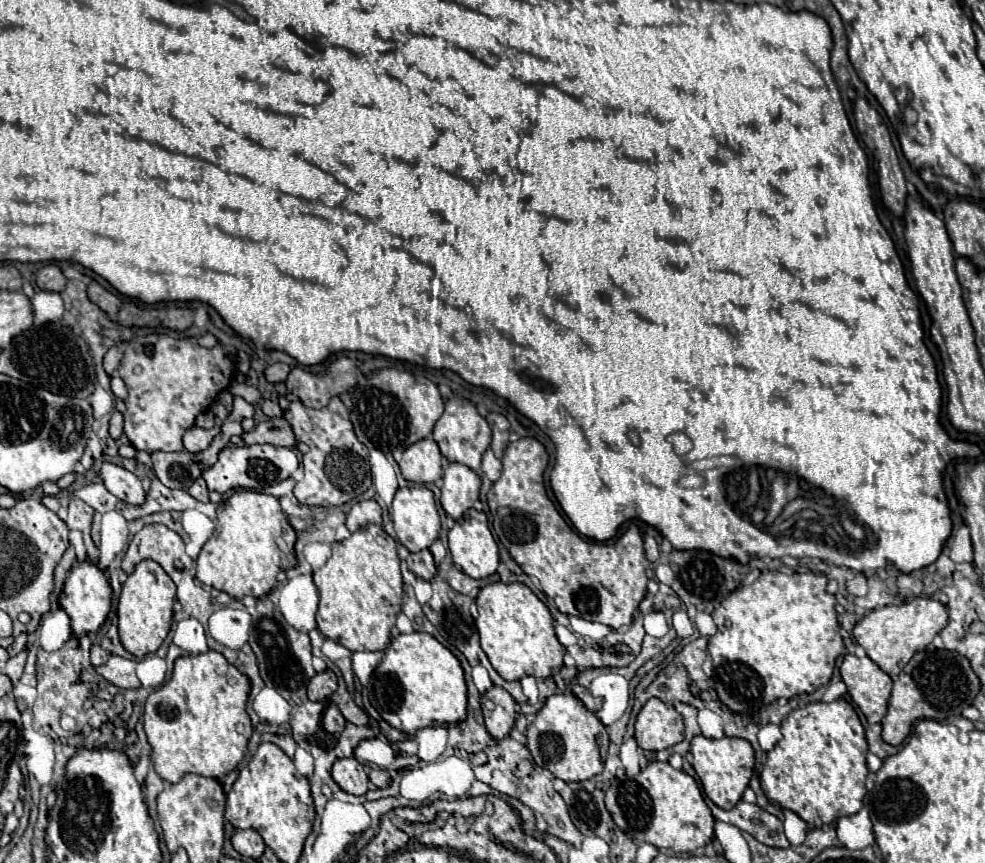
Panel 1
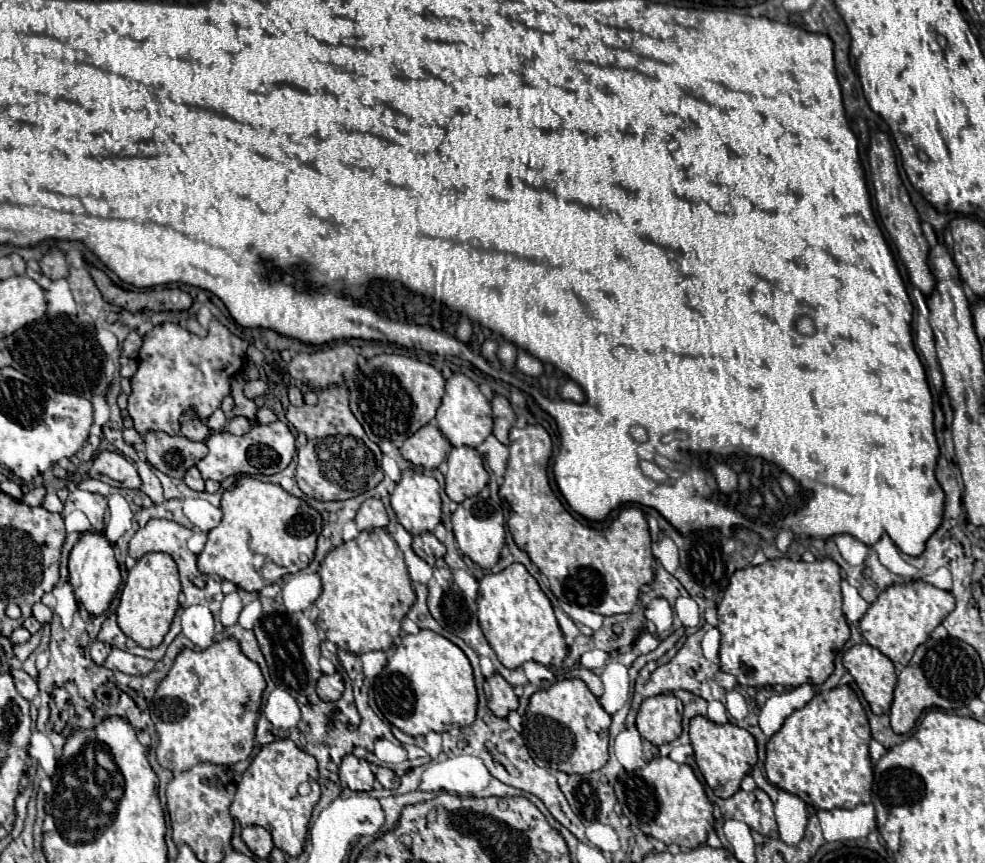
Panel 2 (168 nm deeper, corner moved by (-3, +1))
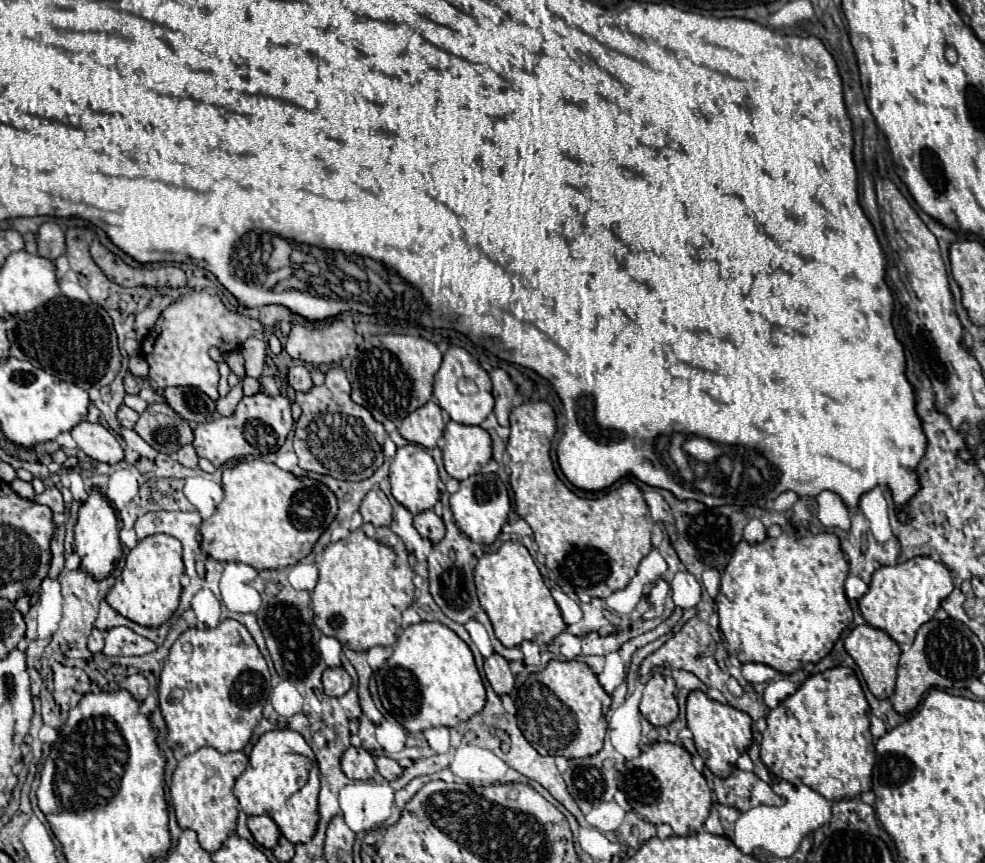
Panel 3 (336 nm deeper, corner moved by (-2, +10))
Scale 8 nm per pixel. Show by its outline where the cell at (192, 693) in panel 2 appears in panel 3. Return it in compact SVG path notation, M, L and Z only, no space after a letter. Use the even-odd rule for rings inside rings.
M227 618L217 628L185 630L171 646L159 678L159 704L169 728L167 746L181 756L191 754L203 746L217 748L219 752L243 750L251 738L253 728L261 720L261 710L269 698L269 692L271 674L267 670L267 662L241 622Z

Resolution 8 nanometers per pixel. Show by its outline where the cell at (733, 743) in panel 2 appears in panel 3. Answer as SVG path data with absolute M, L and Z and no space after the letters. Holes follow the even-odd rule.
M693 690L687 698L687 728L693 732L693 740L699 756L705 766L719 778L729 776L733 772L737 758L751 744L751 718L743 710L737 710L729 704L719 704L711 700L705 692Z

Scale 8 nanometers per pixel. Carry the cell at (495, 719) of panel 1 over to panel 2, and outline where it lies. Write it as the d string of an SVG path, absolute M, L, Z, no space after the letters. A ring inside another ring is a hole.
M496 673L494 677L486 679L484 685L488 685L488 691L486 691L488 707L496 717L506 719L510 711L518 709L518 697L516 697L514 689L510 687L510 683L504 681L502 675Z

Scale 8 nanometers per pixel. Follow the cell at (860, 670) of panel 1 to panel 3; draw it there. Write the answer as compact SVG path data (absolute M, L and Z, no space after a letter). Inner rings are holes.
M869 624L863 626L855 626L851 630L851 634L845 638L845 650L849 652L849 656L857 662L857 666L861 668L861 674L871 690L871 694L879 700L885 700L893 694L895 690L895 676L897 676L897 660L901 656L901 648L899 644L883 630L873 628Z

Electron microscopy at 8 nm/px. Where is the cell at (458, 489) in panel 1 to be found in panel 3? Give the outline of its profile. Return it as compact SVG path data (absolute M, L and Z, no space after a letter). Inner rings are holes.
M449 420L443 438L445 470L457 480L479 474L481 468L491 460L491 436L481 426L457 424Z

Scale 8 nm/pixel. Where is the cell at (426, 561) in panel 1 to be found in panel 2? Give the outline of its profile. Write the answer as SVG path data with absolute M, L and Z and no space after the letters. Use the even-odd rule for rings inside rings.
M432 533L416 535L414 543L412 543L412 549L420 559L424 559L432 567L436 565L438 559L442 559L446 555L446 547Z

